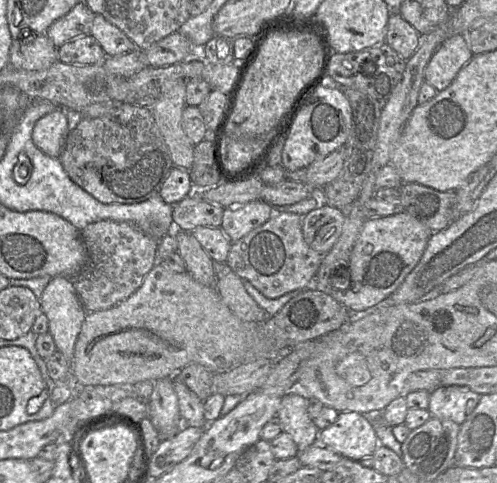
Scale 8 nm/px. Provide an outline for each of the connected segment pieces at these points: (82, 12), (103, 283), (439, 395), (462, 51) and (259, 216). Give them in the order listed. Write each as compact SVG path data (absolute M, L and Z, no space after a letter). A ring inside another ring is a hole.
M84 1L76 4L67 14L53 22L46 36L56 48L77 37L89 35L95 14Z
M101 220L81 230L88 262L72 279L78 297L87 312L108 309L128 298L142 284L145 276L158 262L160 239L148 235L129 222Z
M440 386L430 393L428 411L433 418L451 420L460 426L476 409L480 396L468 387Z
M466 35L446 39L431 57L424 72L424 81L438 92L446 89L458 72L472 58Z
M259 199L240 206L224 208L220 228L231 243L234 243L267 222L273 207Z

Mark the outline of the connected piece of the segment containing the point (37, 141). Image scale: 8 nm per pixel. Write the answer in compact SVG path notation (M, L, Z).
M55 110L37 120L32 130L32 141L44 154L59 158L68 134L66 113Z

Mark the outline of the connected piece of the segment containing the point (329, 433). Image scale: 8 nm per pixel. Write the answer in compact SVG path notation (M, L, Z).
M340 412L330 427L320 430L318 444L354 461L372 457L380 445L373 423L358 412Z

